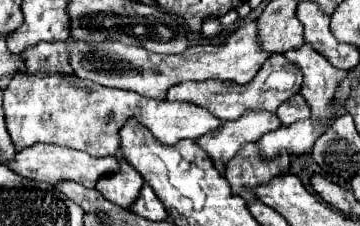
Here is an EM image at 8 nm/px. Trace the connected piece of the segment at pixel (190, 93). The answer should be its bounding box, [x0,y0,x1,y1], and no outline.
[167,54,301,120]

